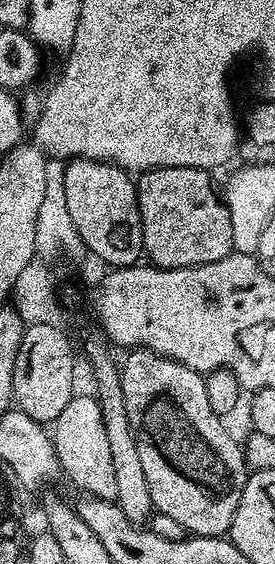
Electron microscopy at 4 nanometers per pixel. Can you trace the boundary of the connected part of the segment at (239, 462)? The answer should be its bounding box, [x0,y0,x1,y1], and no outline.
[120,348,248,538]

